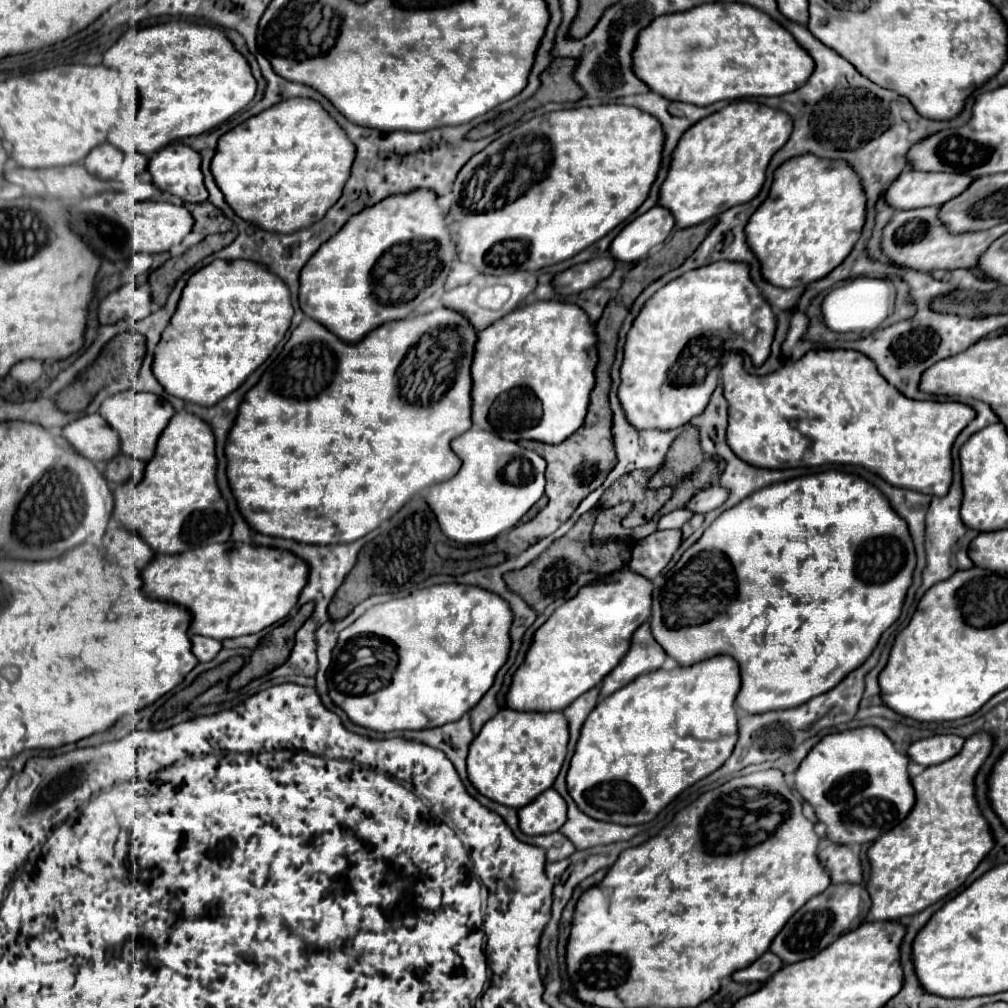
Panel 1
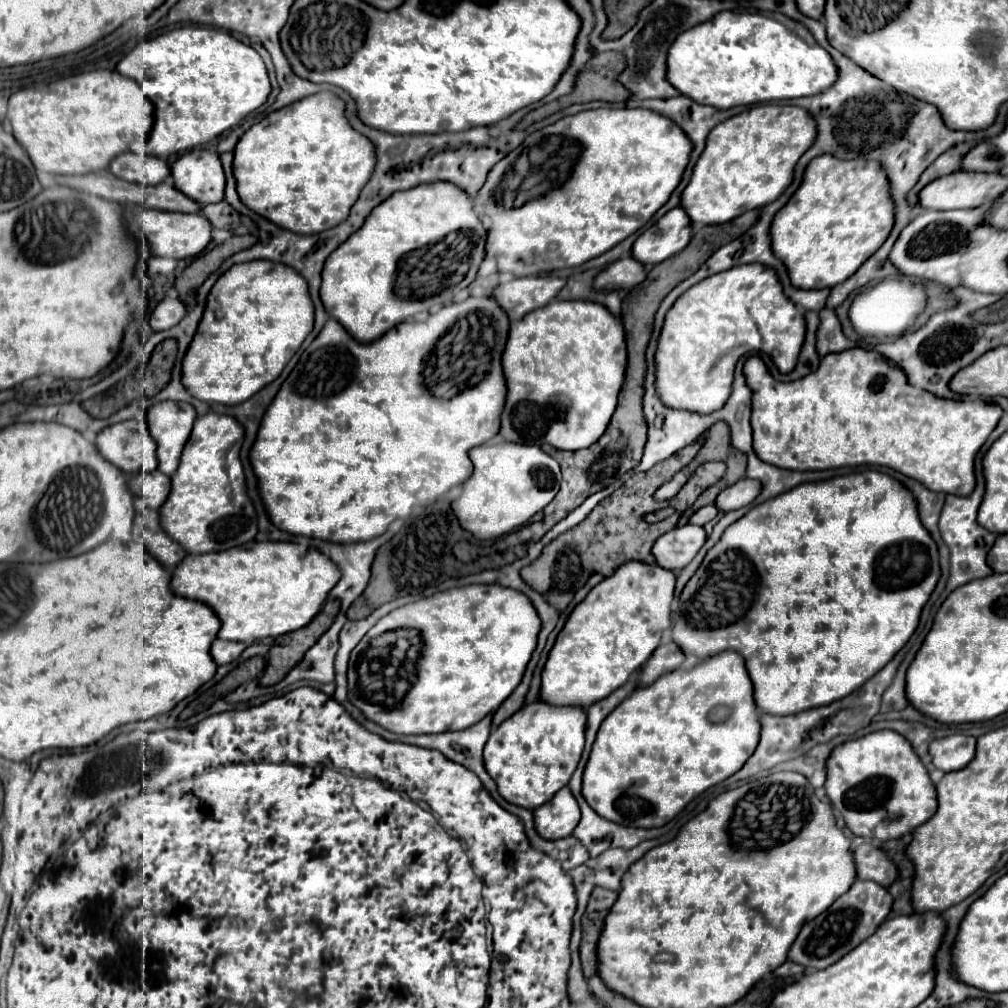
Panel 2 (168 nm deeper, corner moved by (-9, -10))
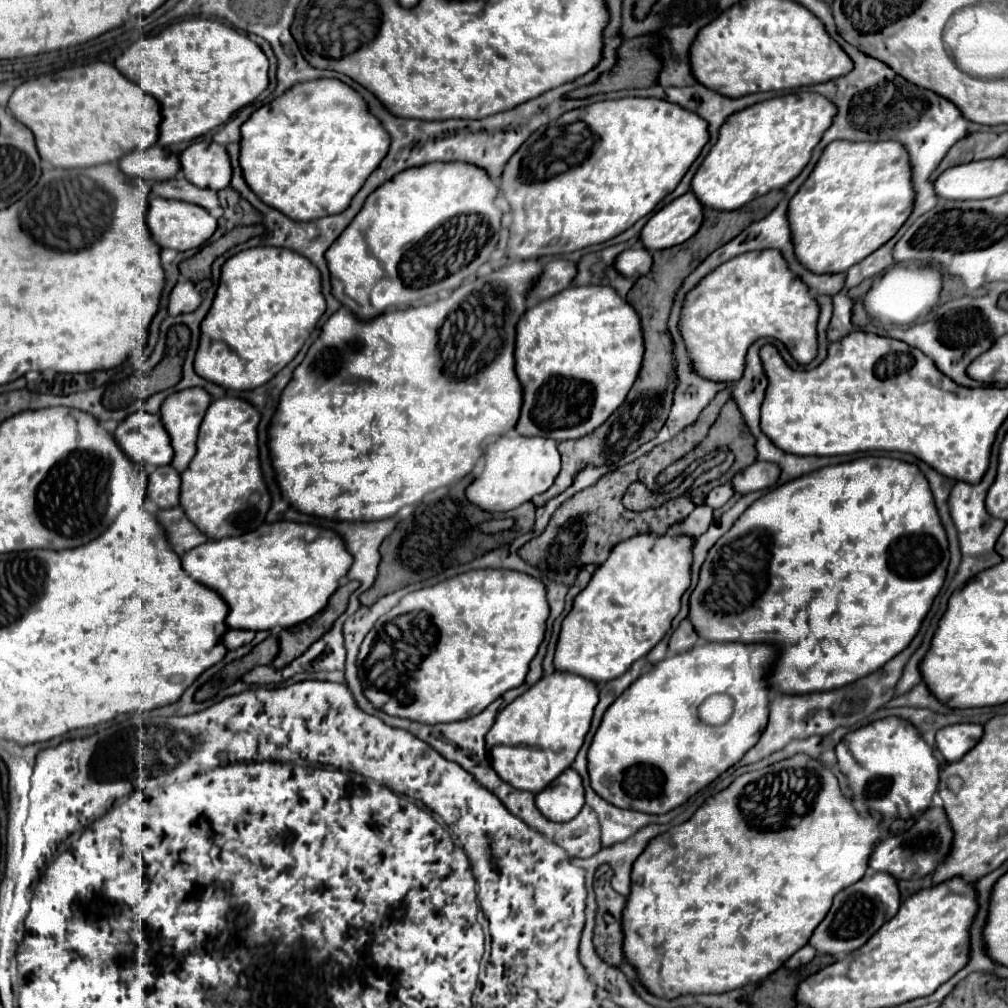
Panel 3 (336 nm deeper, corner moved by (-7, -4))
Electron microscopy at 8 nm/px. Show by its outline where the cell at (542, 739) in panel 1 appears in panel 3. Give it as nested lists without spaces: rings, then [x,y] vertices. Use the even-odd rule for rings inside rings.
[[[553,671],[551,675],[541,677],[523,695],[519,695],[515,701],[511,701],[505,709],[499,711],[491,731],[485,737],[487,749],[491,751],[491,765],[497,775],[501,775],[503,781],[509,781],[517,789],[527,789],[531,793],[539,793],[541,789],[545,789],[575,761],[575,755],[581,749],[583,739],[591,727],[593,709],[597,703],[599,687],[591,679],[567,671]]]

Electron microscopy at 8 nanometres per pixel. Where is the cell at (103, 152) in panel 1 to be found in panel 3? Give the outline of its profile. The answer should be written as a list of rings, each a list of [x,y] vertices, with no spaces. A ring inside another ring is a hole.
[[[153,145],[149,149],[133,149],[119,159],[119,169],[129,177],[139,177],[145,181],[167,181],[181,171],[179,157]]]

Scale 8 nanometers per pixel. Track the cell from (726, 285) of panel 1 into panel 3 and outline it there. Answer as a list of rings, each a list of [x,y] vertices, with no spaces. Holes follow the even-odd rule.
[[[765,249],[719,265],[697,289],[687,293],[681,335],[701,377],[731,383],[741,379],[747,349],[759,337],[779,339],[799,363],[811,363],[817,357],[817,319],[819,303],[811,297],[809,287],[789,269],[779,249]]]

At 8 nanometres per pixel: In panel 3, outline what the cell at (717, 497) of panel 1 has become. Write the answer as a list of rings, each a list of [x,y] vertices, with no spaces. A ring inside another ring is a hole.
[[[755,461],[753,465],[749,465],[747,469],[743,469],[743,473],[737,473],[731,481],[733,489],[741,495],[751,493],[751,491],[759,491],[765,487],[771,487],[777,483],[781,469],[775,463],[767,463],[767,461]]]

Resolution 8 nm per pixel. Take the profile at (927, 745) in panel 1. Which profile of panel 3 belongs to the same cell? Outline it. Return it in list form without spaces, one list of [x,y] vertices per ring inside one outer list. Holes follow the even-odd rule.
[[[957,723],[937,731],[937,747],[943,757],[953,763],[959,761],[969,749],[973,749],[983,735],[983,725],[979,723]]]

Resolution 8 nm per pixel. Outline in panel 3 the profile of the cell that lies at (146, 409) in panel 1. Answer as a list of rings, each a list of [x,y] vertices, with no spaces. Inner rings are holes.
[[[191,387],[177,391],[167,397],[161,407],[161,419],[173,437],[173,447],[177,457],[173,467],[181,473],[187,469],[191,459],[197,453],[197,433],[205,417],[207,407],[213,403],[213,397],[203,387]]]

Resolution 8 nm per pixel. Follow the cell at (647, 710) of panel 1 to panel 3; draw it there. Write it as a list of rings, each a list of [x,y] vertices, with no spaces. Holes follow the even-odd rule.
[[[703,643],[675,657],[667,657],[633,681],[621,697],[605,711],[603,721],[589,747],[591,787],[605,801],[641,813],[669,813],[683,805],[691,795],[715,781],[735,765],[761,737],[769,719],[769,673],[775,665],[777,649],[769,643]],[[713,693],[727,693],[735,701],[735,711],[727,723],[711,727],[699,721],[699,705]]]

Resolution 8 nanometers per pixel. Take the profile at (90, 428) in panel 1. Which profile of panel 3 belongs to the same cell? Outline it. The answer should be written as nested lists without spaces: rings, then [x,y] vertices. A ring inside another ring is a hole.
[[[137,411],[129,415],[115,431],[115,439],[121,449],[137,463],[169,465],[173,461],[173,447],[167,429],[159,415]]]

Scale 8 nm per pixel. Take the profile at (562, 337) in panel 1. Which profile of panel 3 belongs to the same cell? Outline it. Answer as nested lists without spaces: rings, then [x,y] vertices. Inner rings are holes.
[[[569,287],[551,299],[529,307],[517,325],[515,343],[515,371],[523,385],[523,407],[515,427],[517,433],[555,441],[589,435],[593,429],[603,425],[605,419],[625,401],[639,375],[643,353],[645,343],[639,313],[625,299],[621,299],[613,287]]]

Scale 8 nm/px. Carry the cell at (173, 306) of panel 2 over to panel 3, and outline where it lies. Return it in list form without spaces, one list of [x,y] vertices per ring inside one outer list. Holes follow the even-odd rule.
[[[181,277],[169,297],[169,315],[191,313],[199,305],[201,305],[201,293],[195,289],[195,285],[189,279]]]

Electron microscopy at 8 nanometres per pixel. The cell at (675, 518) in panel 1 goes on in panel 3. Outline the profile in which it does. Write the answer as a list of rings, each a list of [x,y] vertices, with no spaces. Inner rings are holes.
[[[725,483],[725,485],[719,485],[719,487],[715,487],[709,495],[707,495],[707,499],[705,499],[705,503],[709,503],[713,509],[719,509],[721,505],[725,505],[731,497],[733,497],[733,487],[731,487],[731,483]]]

